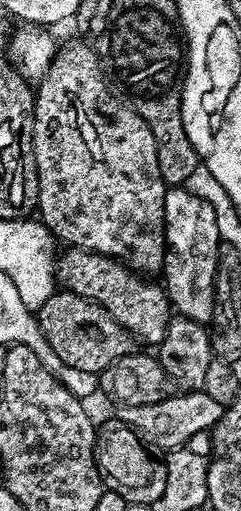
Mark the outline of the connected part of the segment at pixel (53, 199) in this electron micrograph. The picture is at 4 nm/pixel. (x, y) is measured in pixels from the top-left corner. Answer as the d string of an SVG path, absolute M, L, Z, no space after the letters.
M89 43L70 44L66 49L59 51L50 64L46 75L42 77L36 88L34 97L34 161L38 167L38 206L40 219L59 241L66 246L82 249L83 252L95 252L111 256L121 264L126 264L139 274L161 273L166 263L166 223L164 222L164 198L168 185L160 178L160 162L156 158L156 138L152 138L152 130L144 118L134 109L133 103L121 100L110 89L106 76L102 73L104 60Z

